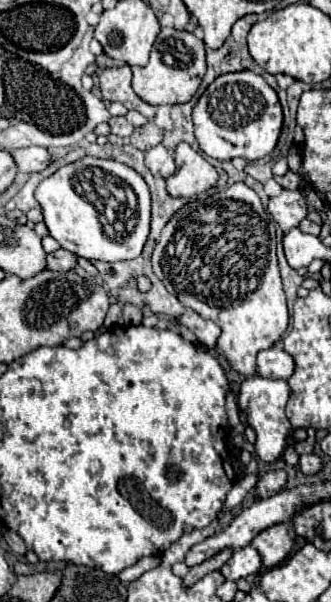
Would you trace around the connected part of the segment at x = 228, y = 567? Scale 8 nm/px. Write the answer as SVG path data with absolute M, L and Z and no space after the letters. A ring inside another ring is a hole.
M252 546L246 548L238 548L234 550L232 558L222 566L222 574L226 580L240 580L240 578L248 578L250 574L256 574L262 566L262 558L260 552Z

